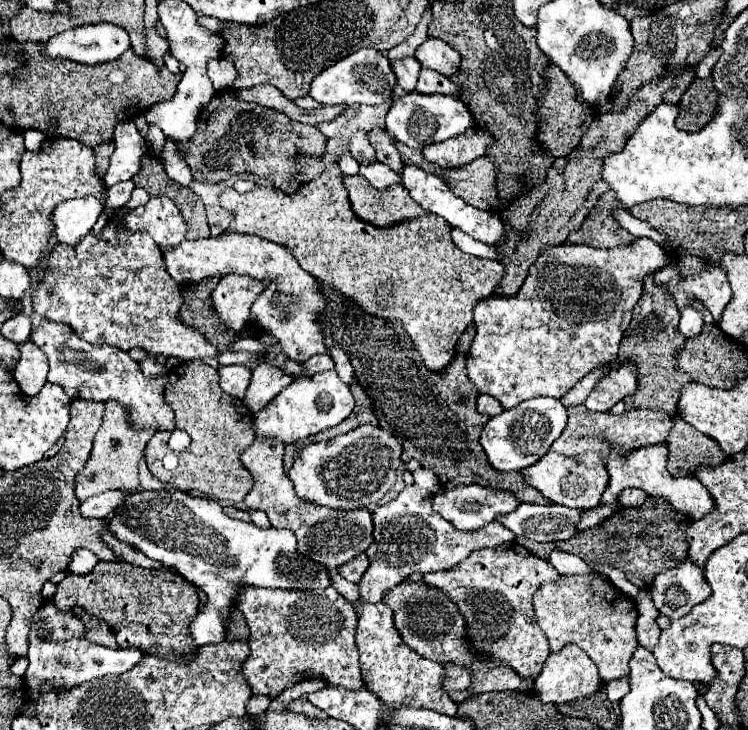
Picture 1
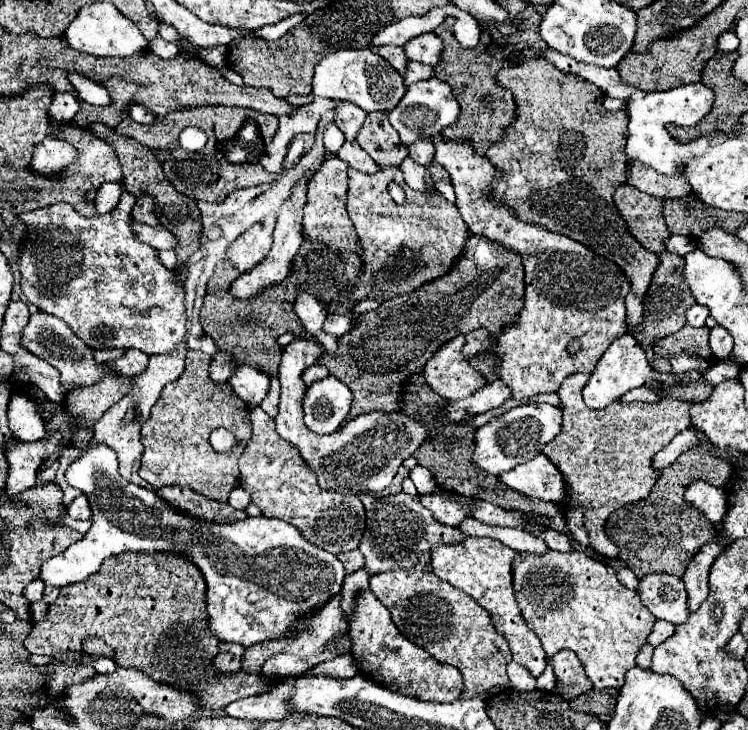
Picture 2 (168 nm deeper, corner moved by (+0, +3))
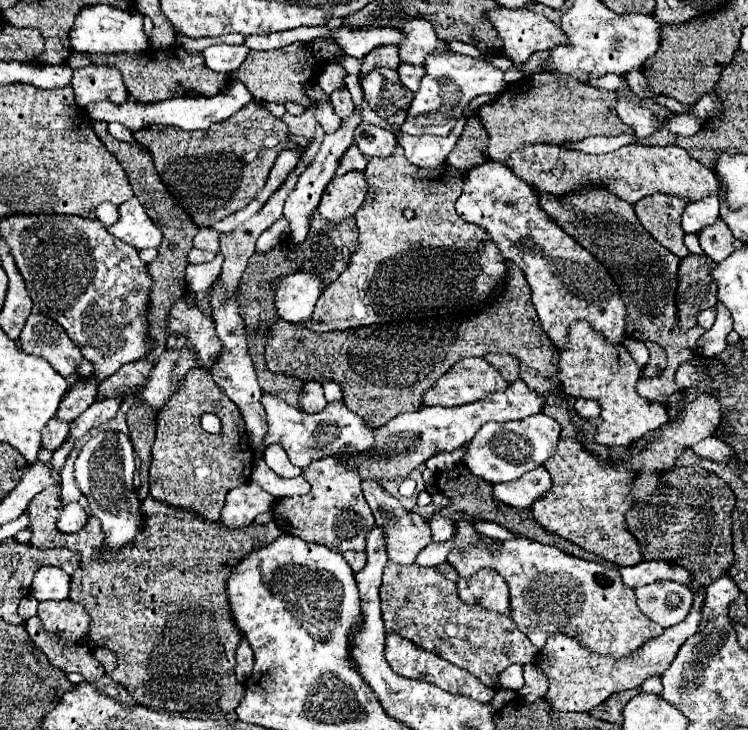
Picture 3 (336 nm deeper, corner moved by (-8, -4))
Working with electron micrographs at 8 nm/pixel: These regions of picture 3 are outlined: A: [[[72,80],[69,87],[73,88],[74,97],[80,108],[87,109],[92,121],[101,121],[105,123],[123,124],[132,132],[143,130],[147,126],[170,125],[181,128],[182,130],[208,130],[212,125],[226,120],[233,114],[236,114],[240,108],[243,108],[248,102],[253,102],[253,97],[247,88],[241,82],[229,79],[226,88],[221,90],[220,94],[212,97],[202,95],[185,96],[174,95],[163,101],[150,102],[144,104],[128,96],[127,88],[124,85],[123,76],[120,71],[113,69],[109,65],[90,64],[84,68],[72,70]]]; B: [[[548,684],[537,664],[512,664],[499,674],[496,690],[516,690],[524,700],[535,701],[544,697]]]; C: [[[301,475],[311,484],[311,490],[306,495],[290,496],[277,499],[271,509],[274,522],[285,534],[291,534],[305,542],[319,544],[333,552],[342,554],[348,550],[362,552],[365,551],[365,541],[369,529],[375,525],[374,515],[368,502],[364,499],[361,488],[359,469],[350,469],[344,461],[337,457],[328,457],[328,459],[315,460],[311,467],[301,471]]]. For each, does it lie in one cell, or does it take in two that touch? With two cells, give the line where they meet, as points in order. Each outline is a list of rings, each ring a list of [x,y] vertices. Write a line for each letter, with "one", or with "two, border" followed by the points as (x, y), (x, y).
A: two, border (128, 96), (120, 103), (108, 100), (92, 101), (86, 106), (87, 108)
B: two, border (523, 665), (522, 677), (524, 684), (517, 691)
C: one

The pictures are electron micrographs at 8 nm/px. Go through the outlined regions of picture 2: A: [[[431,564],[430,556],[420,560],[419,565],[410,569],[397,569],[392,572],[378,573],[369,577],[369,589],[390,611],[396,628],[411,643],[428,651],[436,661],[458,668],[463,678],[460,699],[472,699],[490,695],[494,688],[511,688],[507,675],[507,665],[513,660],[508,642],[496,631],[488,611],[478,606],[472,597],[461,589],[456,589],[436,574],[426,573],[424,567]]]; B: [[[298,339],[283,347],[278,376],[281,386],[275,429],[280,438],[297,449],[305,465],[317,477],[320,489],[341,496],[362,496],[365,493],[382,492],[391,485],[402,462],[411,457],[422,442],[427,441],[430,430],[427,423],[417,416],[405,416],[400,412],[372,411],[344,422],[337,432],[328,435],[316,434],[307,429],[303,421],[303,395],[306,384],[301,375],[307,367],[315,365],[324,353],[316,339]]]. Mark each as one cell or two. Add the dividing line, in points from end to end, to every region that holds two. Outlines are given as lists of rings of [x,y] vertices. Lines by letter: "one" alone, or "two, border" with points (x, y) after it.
A: one
B: one

